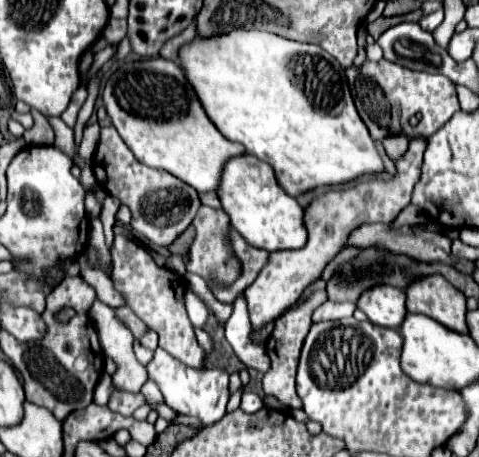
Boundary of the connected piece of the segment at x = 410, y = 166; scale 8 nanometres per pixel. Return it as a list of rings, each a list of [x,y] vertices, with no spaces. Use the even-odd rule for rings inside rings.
[[[413,139],[409,143],[407,153],[395,163],[399,171],[397,177],[389,181],[381,177],[371,177],[369,181],[363,181],[351,189],[331,189],[329,195],[319,197],[305,209],[305,227],[309,233],[307,247],[299,251],[271,253],[267,267],[263,267],[255,283],[251,283],[243,293],[253,335],[259,335],[265,325],[273,323],[279,315],[285,313],[285,309],[293,307],[299,301],[305,287],[321,275],[325,265],[341,251],[343,239],[347,239],[347,235],[355,227],[361,227],[365,223],[391,223],[397,219],[401,209],[411,203],[411,191],[419,179],[419,167],[423,161],[425,147],[427,139]]]

